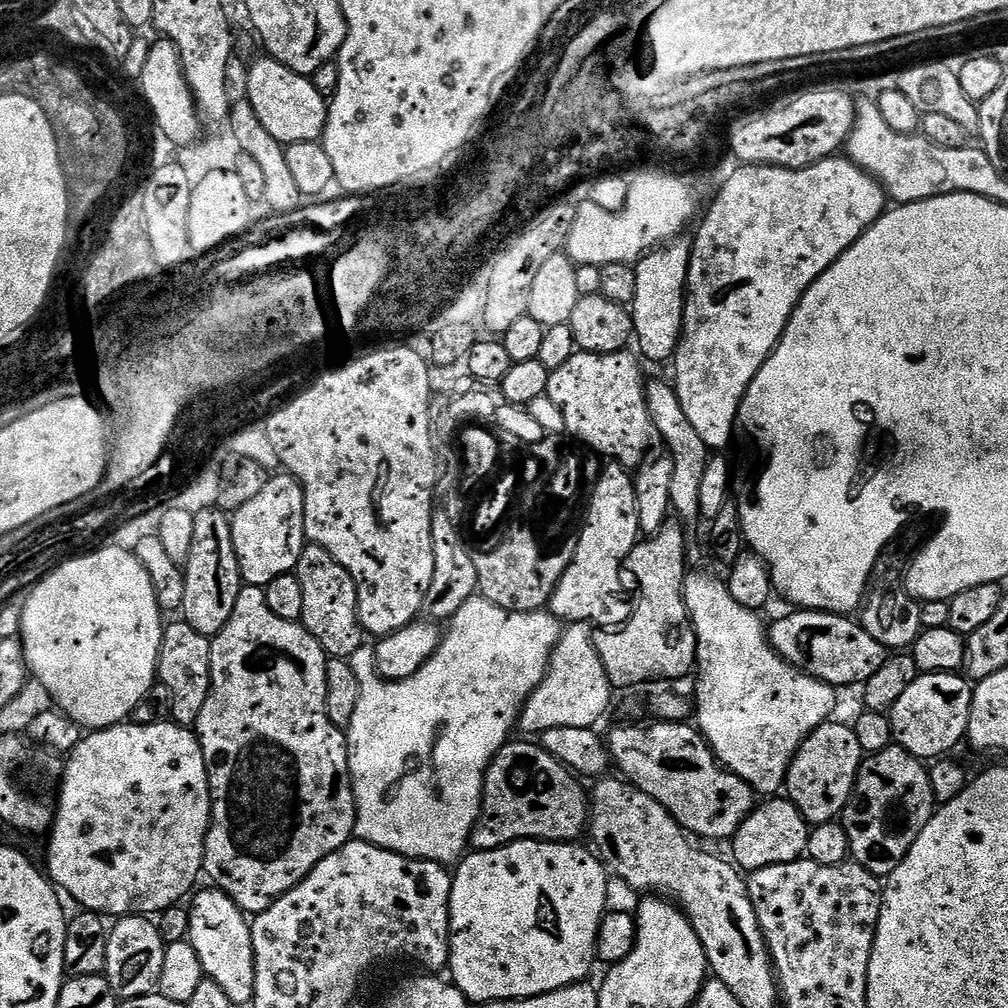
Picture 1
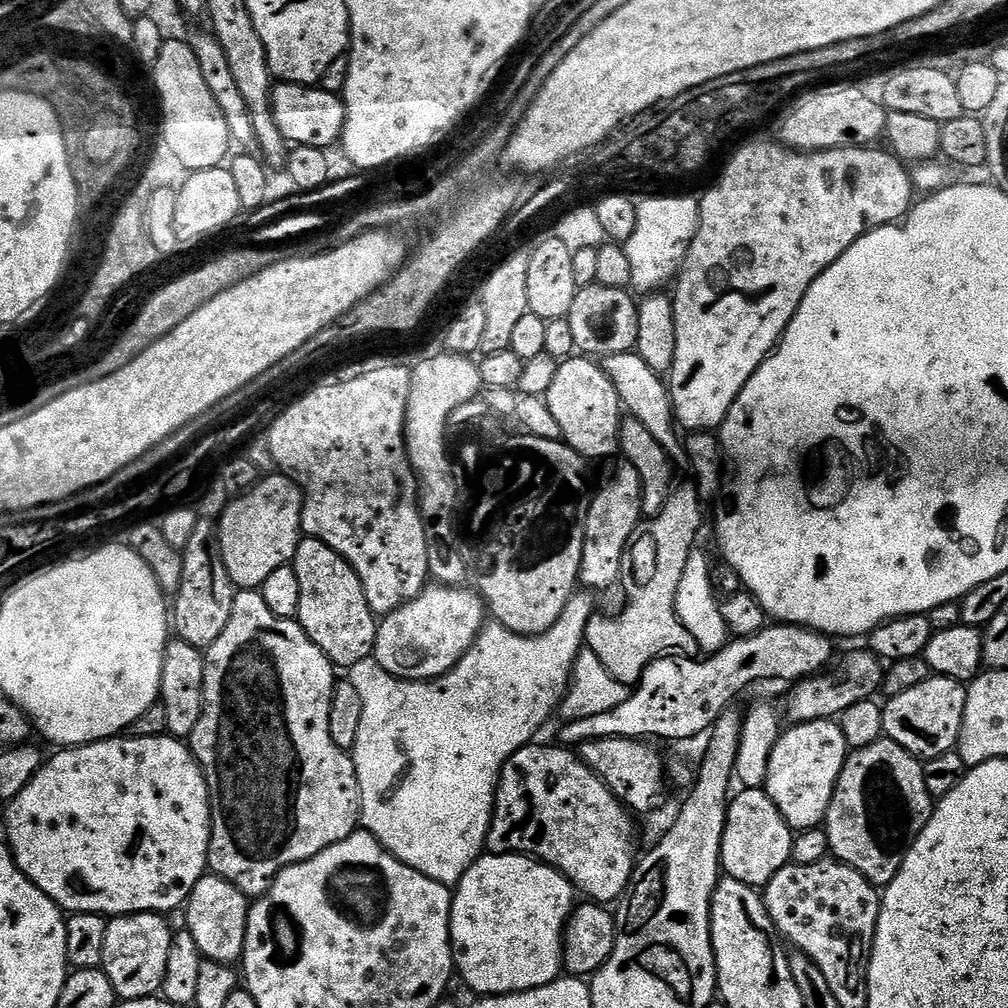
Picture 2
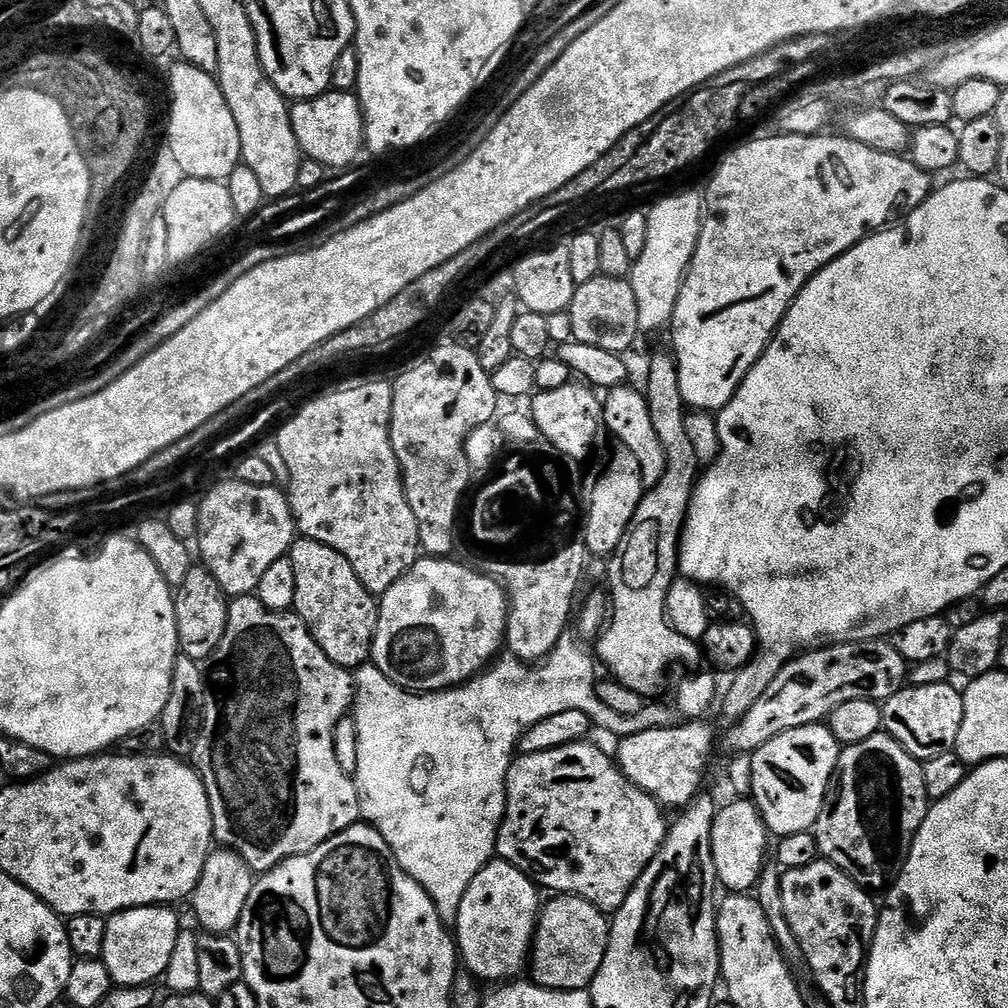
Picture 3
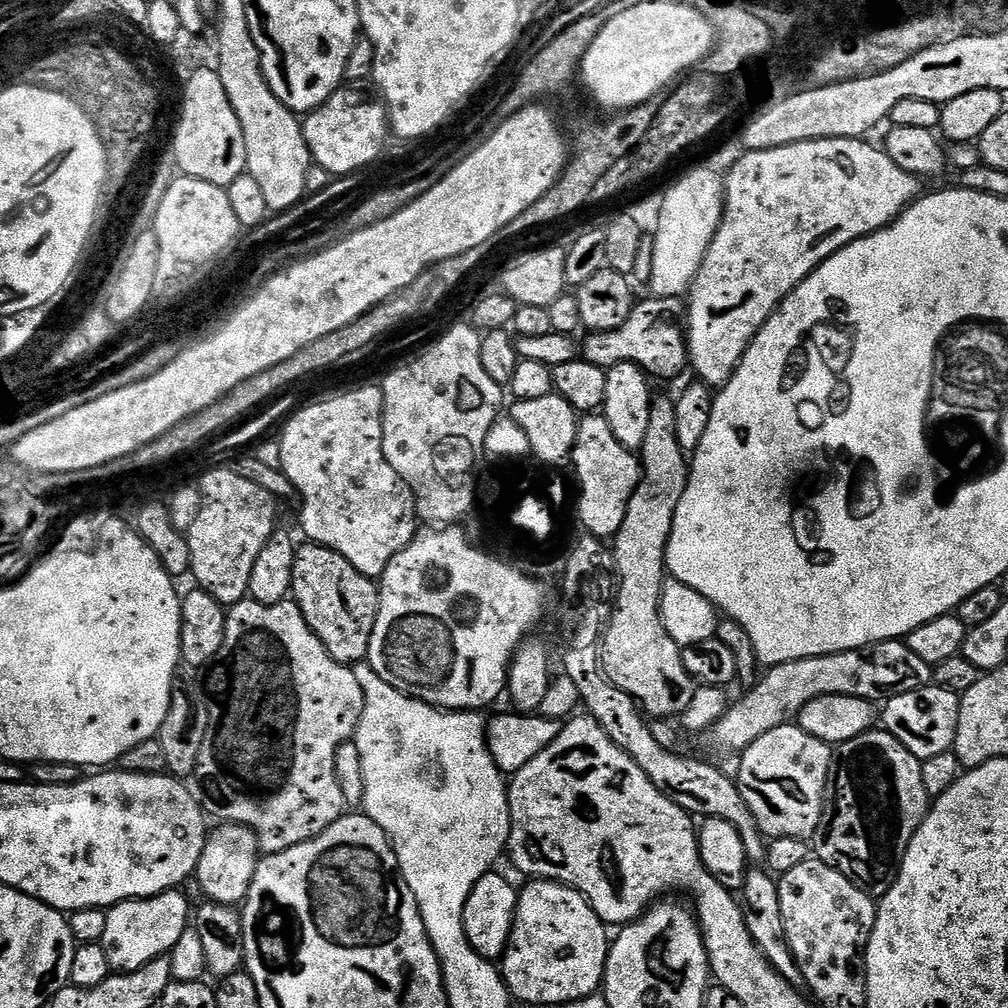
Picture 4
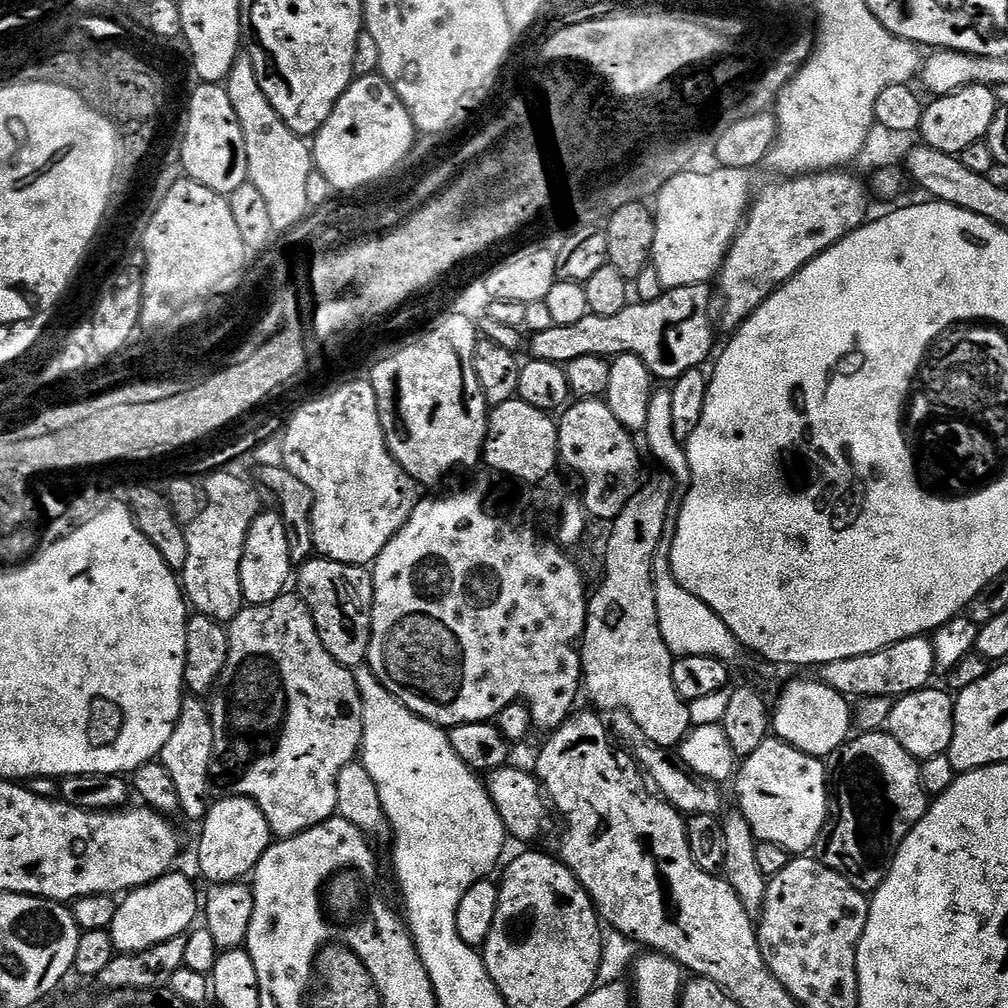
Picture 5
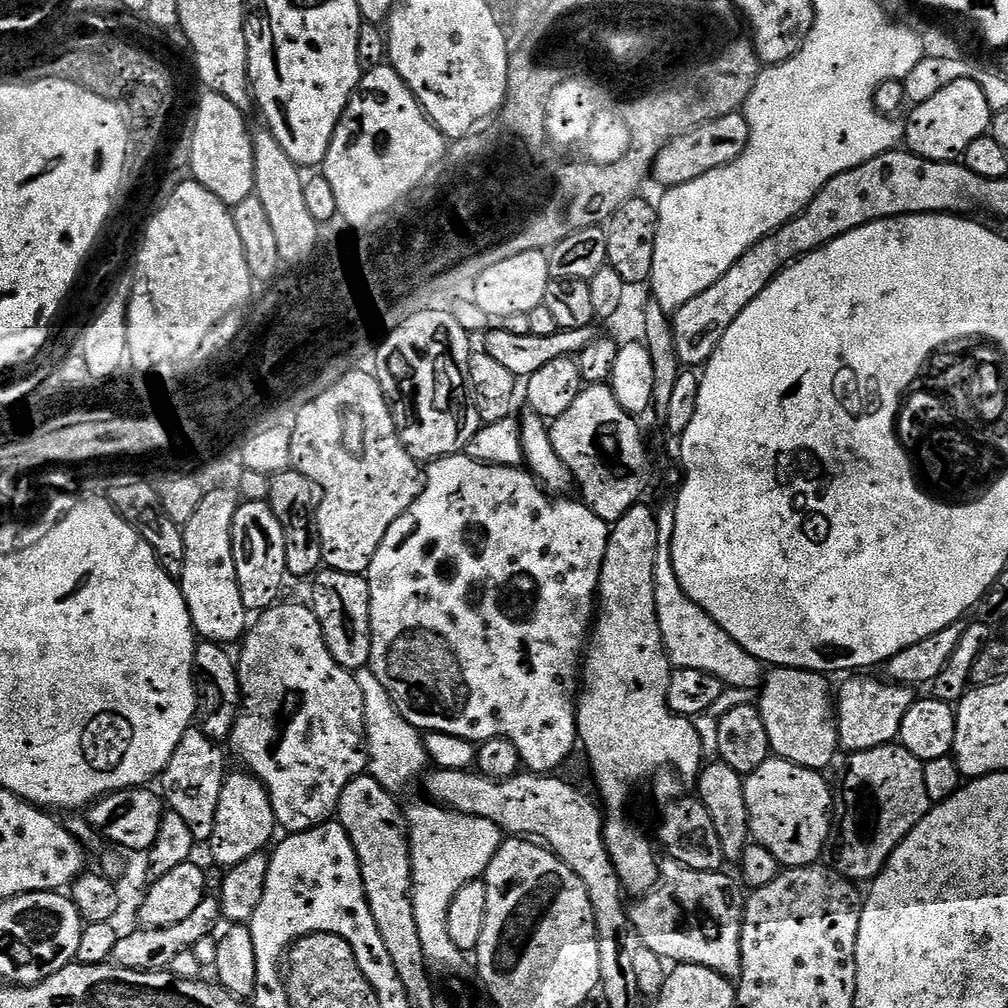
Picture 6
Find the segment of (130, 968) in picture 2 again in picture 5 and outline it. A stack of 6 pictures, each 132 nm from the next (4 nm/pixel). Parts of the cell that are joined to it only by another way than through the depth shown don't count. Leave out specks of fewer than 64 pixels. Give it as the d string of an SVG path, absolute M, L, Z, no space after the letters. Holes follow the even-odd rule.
M173 870L171 872L165 872L164 875L159 876L154 882L144 884L141 888L131 889L131 891L117 903L114 922L112 923L110 931L117 953L141 952L142 950L150 950L162 942L170 942L170 938L184 936L185 933L197 923L197 920L198 896L196 900L196 888L192 885L190 877L183 876L179 870Z

